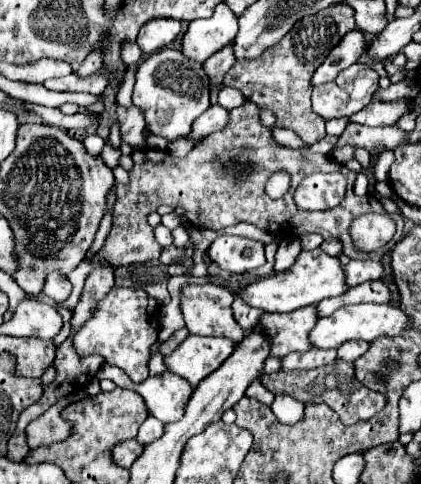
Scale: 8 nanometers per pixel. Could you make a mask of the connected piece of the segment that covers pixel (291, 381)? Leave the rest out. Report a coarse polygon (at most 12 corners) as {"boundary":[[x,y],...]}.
{"boundary":[[341,359],[263,375],[271,393],[327,403],[345,425],[367,421],[385,397]]}

